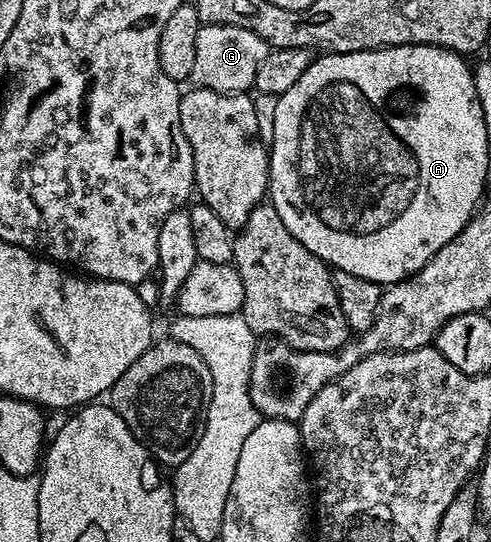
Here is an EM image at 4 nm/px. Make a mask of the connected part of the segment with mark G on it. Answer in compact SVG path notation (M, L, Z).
M202 24L197 33L197 54L190 82L222 95L247 93L255 86L257 69L268 53L267 42L249 29L237 25Z

